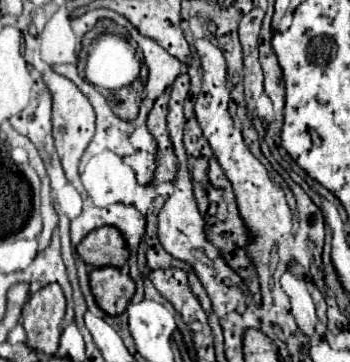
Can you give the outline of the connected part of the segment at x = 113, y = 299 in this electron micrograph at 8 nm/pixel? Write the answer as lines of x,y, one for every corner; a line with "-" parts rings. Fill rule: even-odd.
115,266
95,268
89,274
89,282
99,308
105,310
109,316
123,314
135,294
133,278
129,274
123,274

